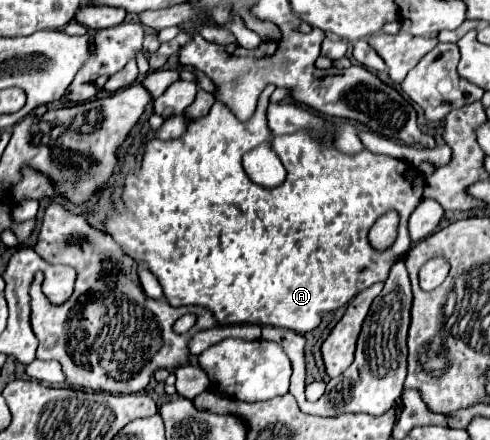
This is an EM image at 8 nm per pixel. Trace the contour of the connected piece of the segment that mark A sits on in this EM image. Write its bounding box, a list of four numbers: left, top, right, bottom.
[105,86,425,334]

